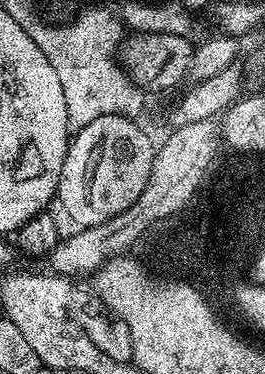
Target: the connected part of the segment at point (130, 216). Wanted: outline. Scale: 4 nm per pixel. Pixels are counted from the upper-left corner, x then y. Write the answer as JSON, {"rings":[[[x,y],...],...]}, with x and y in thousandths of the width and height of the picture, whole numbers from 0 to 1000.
{"rings":[[[762,321],[740,332],[698,332],[657,345],[660,356],[619,380],[615,388],[589,393],[585,420],[574,428],[574,452],[562,460],[558,492],[532,516],[525,535],[502,540],[494,551],[449,578],[419,580],[408,591],[381,594],[377,602],[336,602],[302,607],[283,615],[272,631],[242,628],[223,650],[192,666],[185,676],[185,706],[223,725],[283,727],[283,719],[306,725],[343,725],[347,709],[377,698],[400,676],[419,676],[442,658],[483,652],[498,636],[513,634],[536,612],[547,594],[626,591],[634,583],[657,580],[664,567],[683,561],[687,532],[706,535],[721,524],[721,500],[732,481],[755,481],[755,463],[800,430],[811,417],[811,374],[819,385],[819,342],[808,329]]]}

